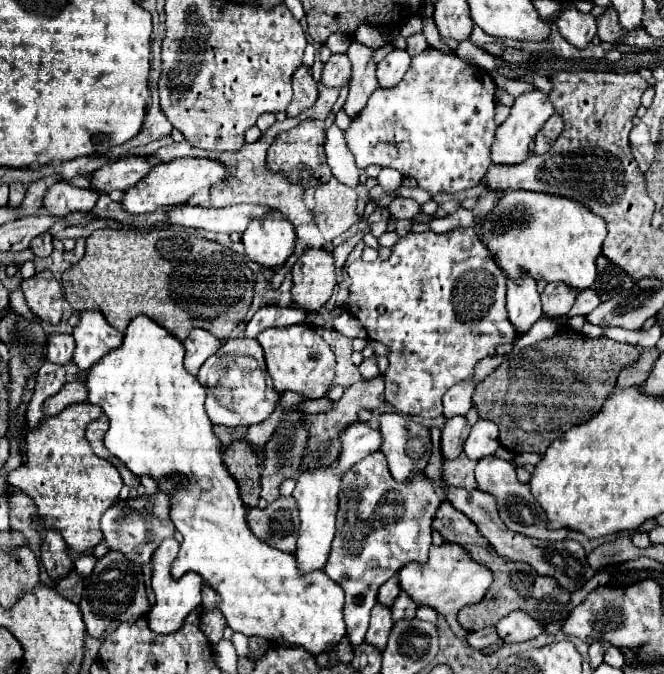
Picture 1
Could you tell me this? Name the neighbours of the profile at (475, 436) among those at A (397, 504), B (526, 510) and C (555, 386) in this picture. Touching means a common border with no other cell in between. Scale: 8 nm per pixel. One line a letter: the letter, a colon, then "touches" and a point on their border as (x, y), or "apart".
A: apart
B: touches (484, 456)
C: touches (495, 424)

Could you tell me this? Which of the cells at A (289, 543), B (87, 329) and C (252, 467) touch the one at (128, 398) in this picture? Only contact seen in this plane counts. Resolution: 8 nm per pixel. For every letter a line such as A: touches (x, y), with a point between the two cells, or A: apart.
A: touches (263, 538)
B: touches (105, 354)
C: touches (235, 480)

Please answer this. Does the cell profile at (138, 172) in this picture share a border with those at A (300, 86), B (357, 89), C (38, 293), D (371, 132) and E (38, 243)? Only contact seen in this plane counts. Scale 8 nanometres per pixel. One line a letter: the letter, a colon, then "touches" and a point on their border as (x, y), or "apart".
A: apart
B: apart
C: apart
D: apart
E: apart

